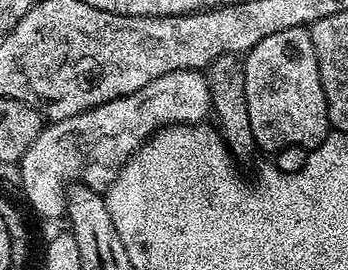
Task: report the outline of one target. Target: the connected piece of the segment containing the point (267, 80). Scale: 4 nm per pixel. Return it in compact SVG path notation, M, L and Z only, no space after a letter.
M306 27L286 28L284 32L274 32L273 35L259 40L259 44L255 44L255 48L251 48L244 55L243 65L251 131L261 150L276 152L288 146L312 148L323 144L323 140L331 132L331 127L323 84L319 80L319 60L315 56L315 44L311 44L311 36Z

